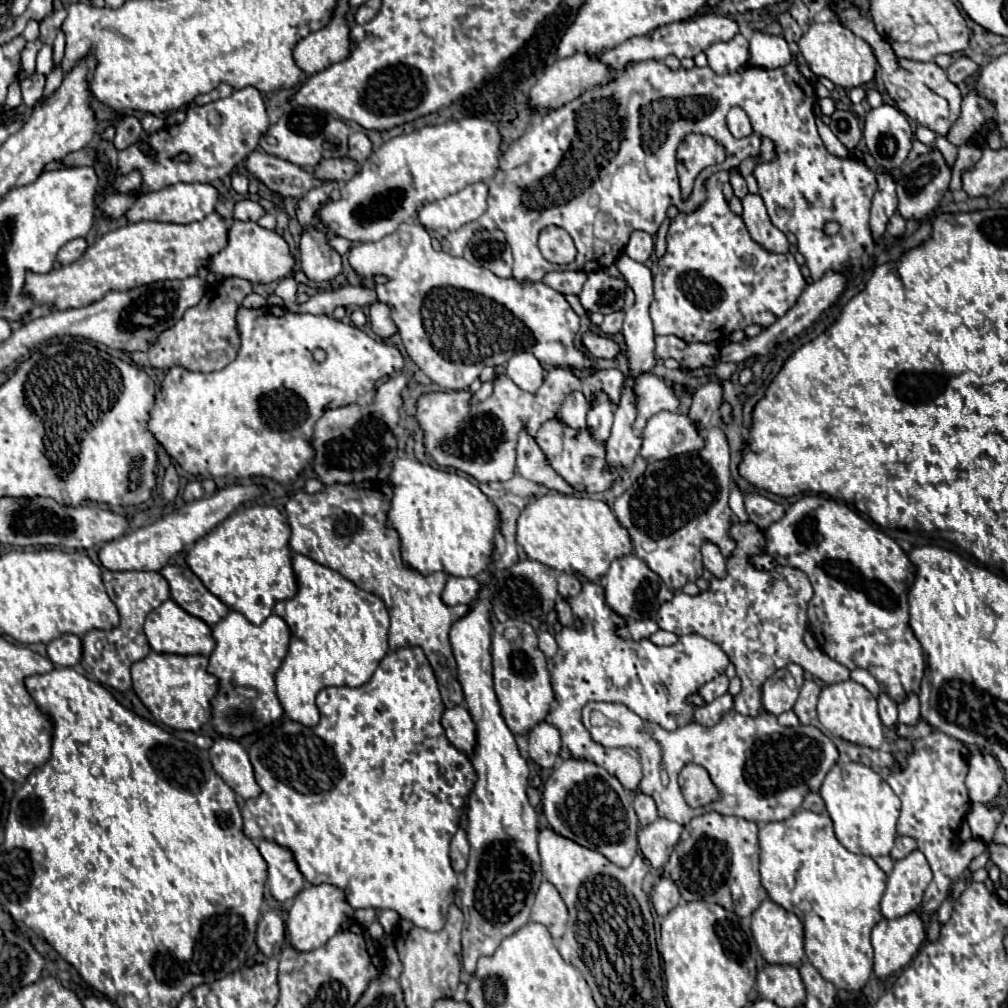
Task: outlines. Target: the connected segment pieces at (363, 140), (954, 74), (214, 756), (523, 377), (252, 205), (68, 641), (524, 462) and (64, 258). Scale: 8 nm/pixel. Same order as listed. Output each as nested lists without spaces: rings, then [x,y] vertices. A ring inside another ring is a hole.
[[[352,132],[348,140],[348,158],[354,158],[356,162],[364,162],[368,160],[370,154],[372,154],[370,140],[360,132]]]
[[[960,56],[960,58],[956,58],[954,64],[946,70],[946,74],[948,74],[950,82],[960,84],[960,82],[964,82],[966,78],[970,78],[978,68],[980,68],[980,66],[978,66],[974,60],[970,60],[968,56]]]
[[[218,738],[212,748],[208,750],[210,760],[214,770],[218,772],[218,776],[242,798],[242,800],[250,800],[250,798],[258,798],[258,794],[262,794],[262,788],[258,786],[258,782],[252,776],[252,764],[248,760],[246,750],[230,738]]]
[[[516,354],[506,364],[506,374],[526,392],[536,392],[544,378],[544,368],[534,354]]]
[[[240,200],[234,206],[234,218],[238,218],[238,220],[256,222],[262,214],[264,214],[264,208],[258,202],[252,202],[252,200]]]
[[[64,634],[62,638],[52,640],[46,650],[54,666],[76,666],[82,660],[82,640],[74,634]]]
[[[522,430],[520,438],[518,438],[518,458],[516,458],[516,470],[520,472],[520,476],[524,476],[526,480],[532,480],[540,486],[546,486],[550,490],[562,492],[562,494],[572,494],[574,490],[552,470],[552,466],[546,462],[546,454],[542,454],[540,446],[536,444],[536,440]]]
[[[74,238],[70,242],[66,242],[60,250],[58,250],[58,262],[60,264],[70,264],[70,262],[76,262],[84,250],[86,250],[86,240],[84,238]]]

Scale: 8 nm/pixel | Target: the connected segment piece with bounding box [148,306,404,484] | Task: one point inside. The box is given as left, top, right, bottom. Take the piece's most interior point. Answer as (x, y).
(253, 419)

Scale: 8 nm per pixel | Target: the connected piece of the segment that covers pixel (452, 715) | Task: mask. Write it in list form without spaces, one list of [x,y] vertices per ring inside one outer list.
[[[464,706],[450,708],[442,714],[442,726],[450,744],[472,756],[476,748],[476,724]]]

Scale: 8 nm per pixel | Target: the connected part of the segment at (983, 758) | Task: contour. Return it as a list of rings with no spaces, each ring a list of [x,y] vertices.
[[[978,752],[968,758],[966,788],[972,802],[980,804],[994,802],[1002,784],[1004,784],[1004,770],[1000,768],[994,756]]]

